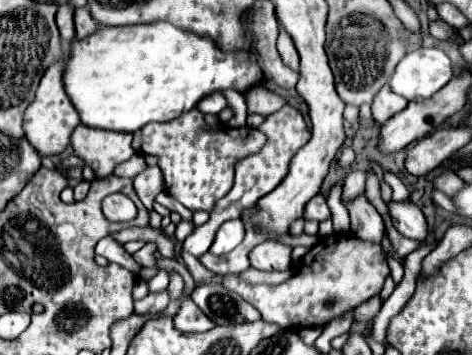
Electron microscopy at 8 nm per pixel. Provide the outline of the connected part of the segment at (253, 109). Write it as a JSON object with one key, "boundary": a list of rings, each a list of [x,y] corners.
{"boundary":[[[259,85],[251,87],[246,92],[245,100],[247,107],[249,107],[249,113],[259,113],[259,115],[271,115],[271,113],[279,111],[285,105],[283,97],[271,93],[271,91],[265,91]]]}

